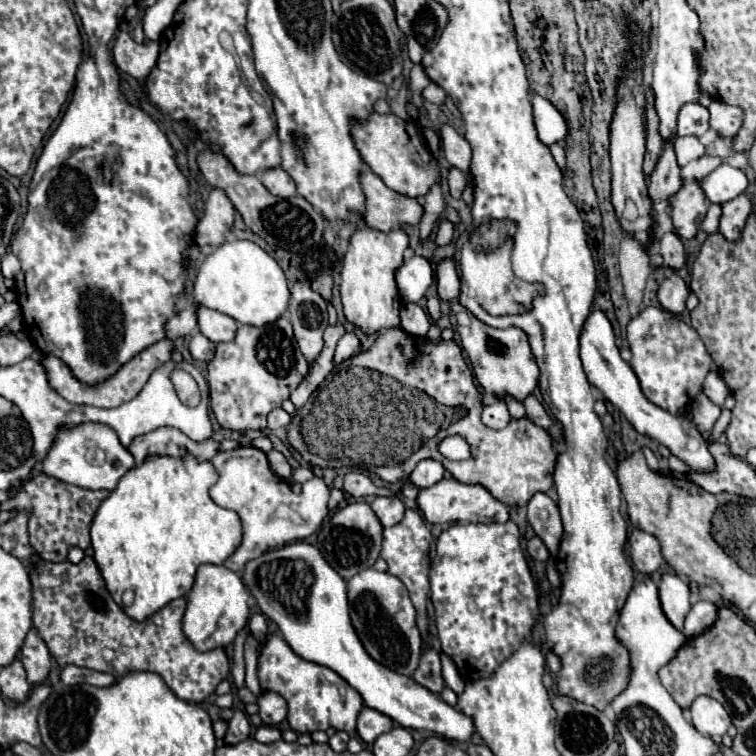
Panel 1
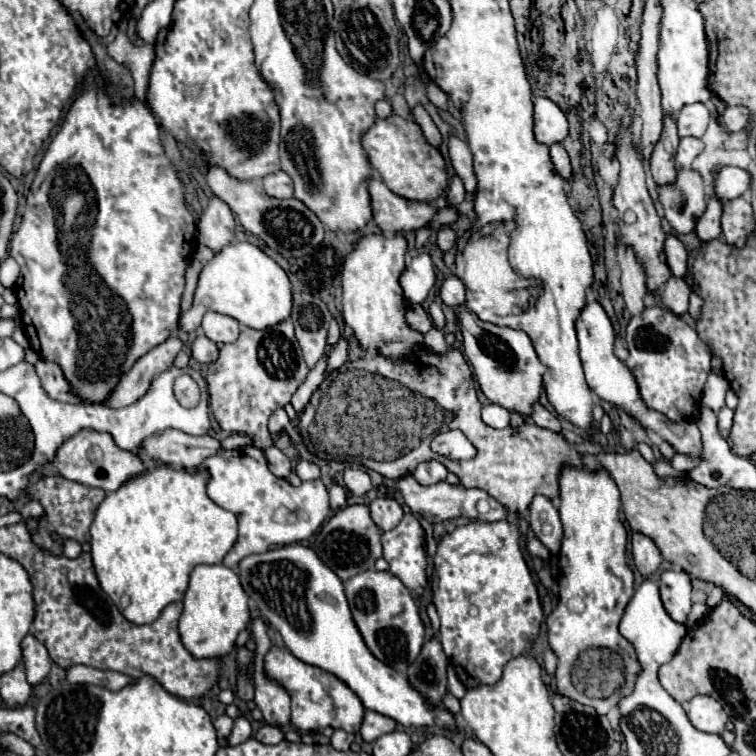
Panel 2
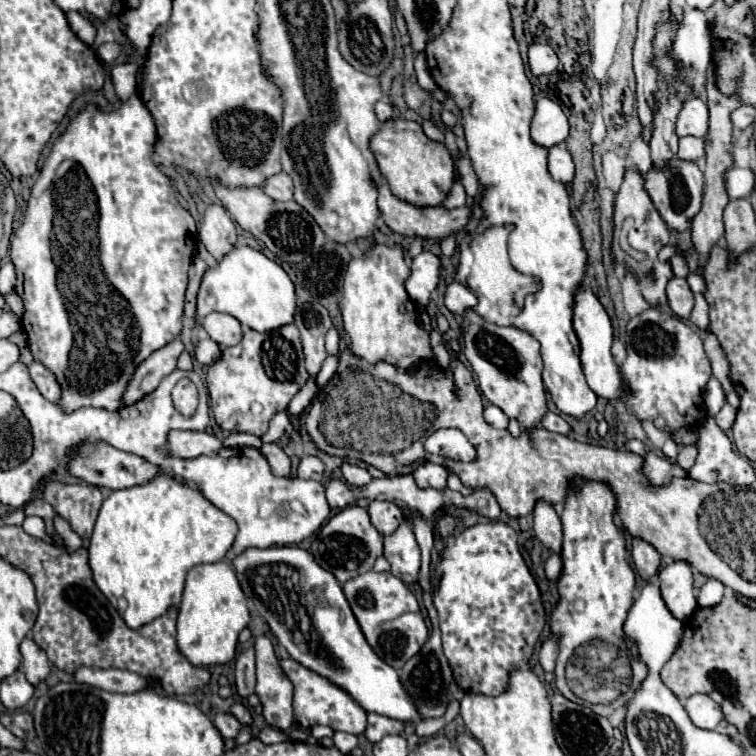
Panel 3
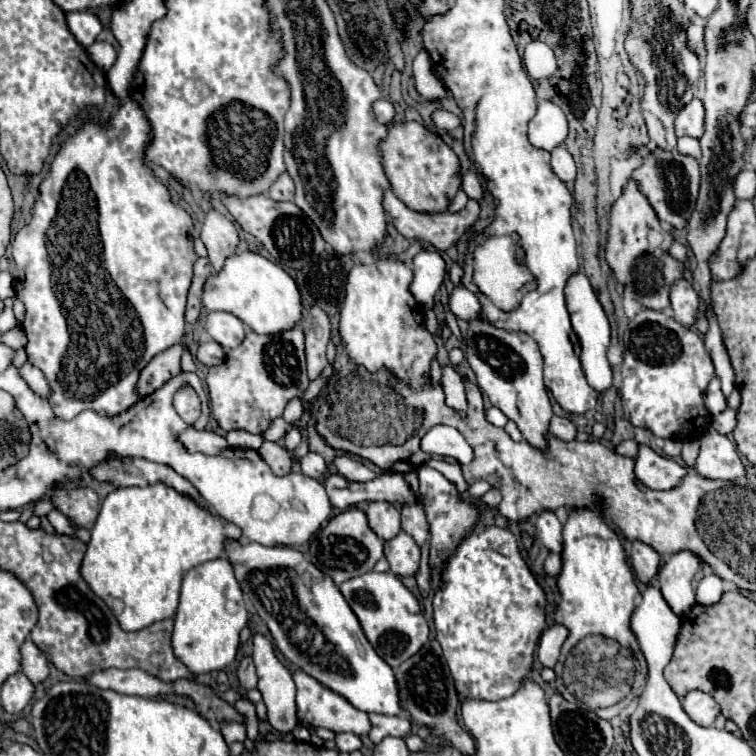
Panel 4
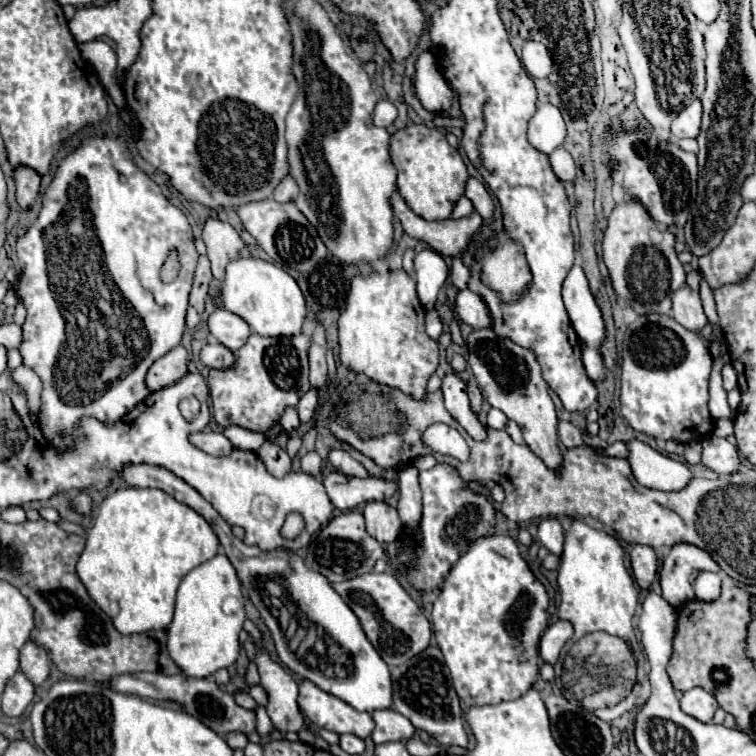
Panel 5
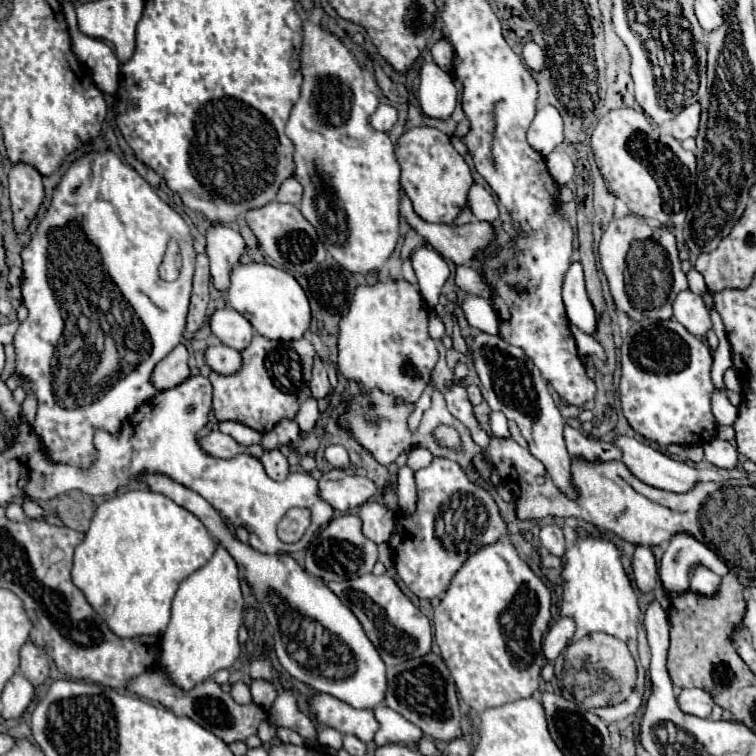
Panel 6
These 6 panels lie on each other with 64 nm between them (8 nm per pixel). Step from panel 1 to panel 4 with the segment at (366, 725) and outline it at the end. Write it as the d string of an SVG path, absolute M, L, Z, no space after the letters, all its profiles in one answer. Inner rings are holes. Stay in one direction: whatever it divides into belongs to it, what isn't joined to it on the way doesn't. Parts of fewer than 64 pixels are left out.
M370 714L372 730L368 732L368 738L378 744L386 736L398 736L404 738L410 732L410 720L406 716L386 716L386 714Z

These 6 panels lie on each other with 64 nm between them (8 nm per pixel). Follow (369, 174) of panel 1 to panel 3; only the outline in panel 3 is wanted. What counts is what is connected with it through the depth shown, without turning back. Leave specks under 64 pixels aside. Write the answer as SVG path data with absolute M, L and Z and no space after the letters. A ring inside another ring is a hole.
M380 182L378 184L378 208L380 208L380 216L382 220L388 224L388 228L396 234L404 234L404 236L422 236L422 238L444 238L448 234L454 234L458 232L470 218L470 208L472 206L472 198L468 198L466 206L462 208L454 208L454 210L448 210L444 206L414 206L410 202L404 202L400 198L396 198L388 184L386 182Z

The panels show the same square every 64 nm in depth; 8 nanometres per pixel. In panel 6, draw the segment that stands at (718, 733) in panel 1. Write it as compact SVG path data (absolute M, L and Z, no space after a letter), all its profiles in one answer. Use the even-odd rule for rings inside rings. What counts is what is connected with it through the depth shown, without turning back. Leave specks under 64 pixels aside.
M702 688L682 690L680 696L678 696L678 704L680 704L682 712L698 716L698 718L708 718L712 708L714 708L712 696L706 690L702 690Z

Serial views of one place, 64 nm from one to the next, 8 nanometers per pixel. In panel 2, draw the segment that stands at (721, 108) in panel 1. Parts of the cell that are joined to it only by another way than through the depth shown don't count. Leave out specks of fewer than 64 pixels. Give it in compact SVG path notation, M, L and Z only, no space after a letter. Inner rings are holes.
M726 106L722 114L712 112L712 116L728 132L740 132L748 126L748 110L744 106Z

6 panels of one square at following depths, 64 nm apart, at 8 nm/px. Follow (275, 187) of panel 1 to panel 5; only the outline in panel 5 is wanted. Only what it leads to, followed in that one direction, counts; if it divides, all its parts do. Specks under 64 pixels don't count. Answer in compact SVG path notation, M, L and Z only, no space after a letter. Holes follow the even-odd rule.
M286 176L282 178L282 182L274 188L274 200L276 202L294 202L298 196L298 184L294 182L294 178Z

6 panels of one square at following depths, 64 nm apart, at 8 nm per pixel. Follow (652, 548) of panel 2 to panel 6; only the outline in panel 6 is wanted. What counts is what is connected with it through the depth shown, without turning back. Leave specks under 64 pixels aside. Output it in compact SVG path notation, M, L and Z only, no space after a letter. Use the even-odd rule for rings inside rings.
M636 546L632 568L637 588L642 592L652 592L658 582L658 566L649 547Z

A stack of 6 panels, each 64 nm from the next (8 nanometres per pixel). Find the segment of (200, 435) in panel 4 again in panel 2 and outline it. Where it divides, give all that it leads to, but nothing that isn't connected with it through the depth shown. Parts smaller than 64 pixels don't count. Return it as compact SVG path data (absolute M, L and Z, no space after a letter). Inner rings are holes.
M164 430L146 438L140 444L138 458L144 462L146 468L160 460L164 464L192 468L200 466L206 458L214 456L220 448L220 442L212 436L190 436L180 430Z

